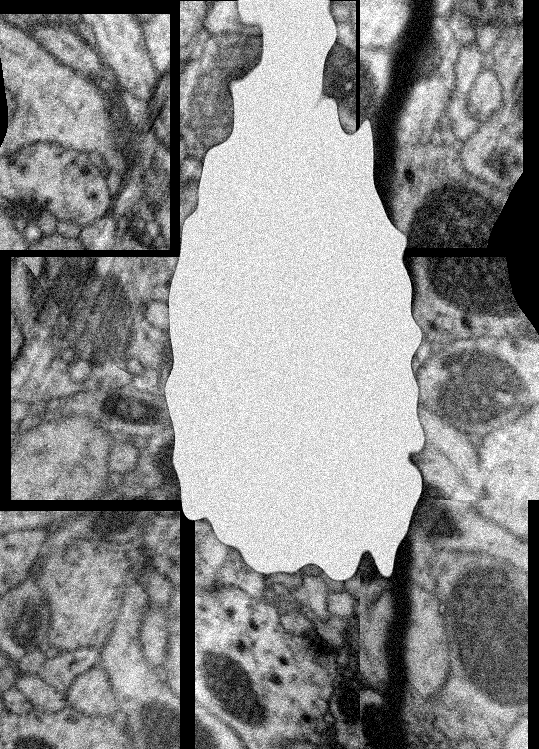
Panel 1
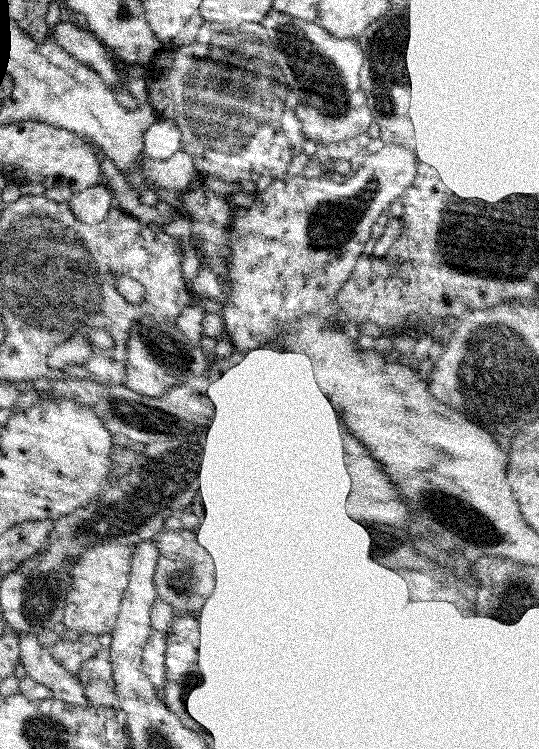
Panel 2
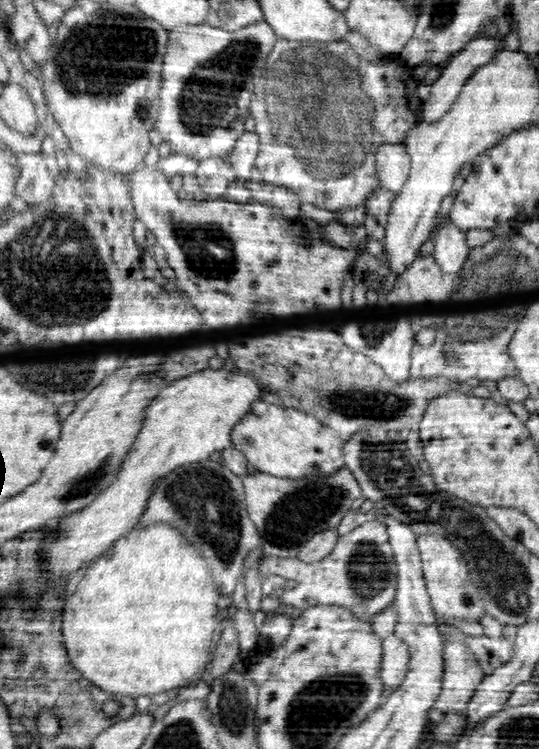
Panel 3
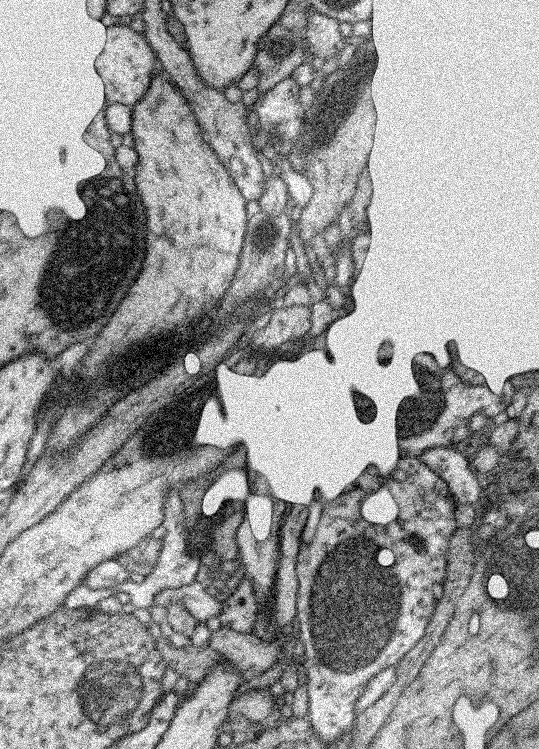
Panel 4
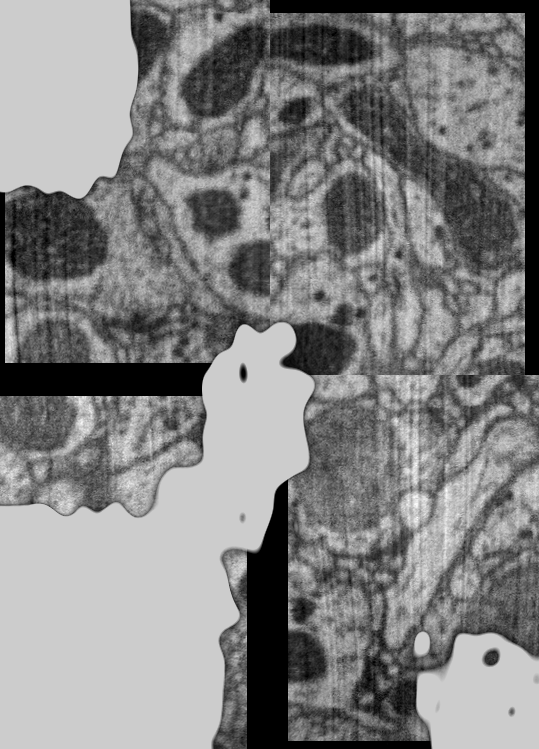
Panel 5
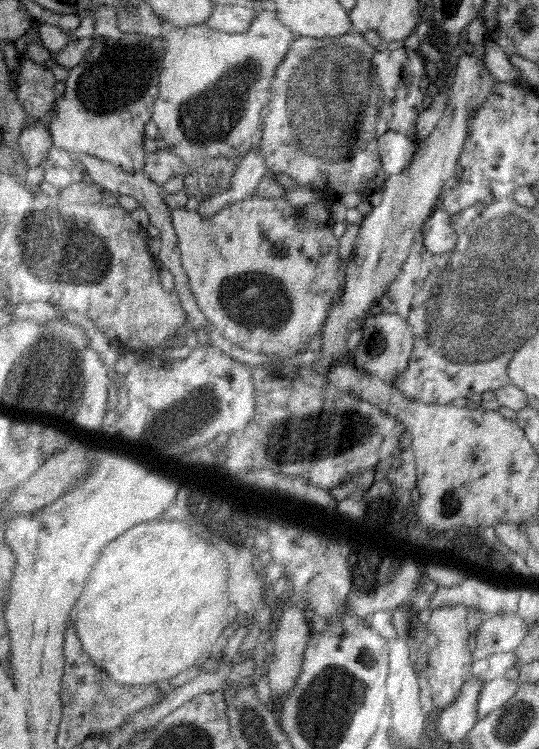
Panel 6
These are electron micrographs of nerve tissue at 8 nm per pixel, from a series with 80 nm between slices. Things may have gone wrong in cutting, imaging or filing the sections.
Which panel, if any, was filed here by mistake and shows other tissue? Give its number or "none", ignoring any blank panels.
4

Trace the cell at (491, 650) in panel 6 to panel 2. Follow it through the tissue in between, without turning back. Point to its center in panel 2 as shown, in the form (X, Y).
(69, 655)

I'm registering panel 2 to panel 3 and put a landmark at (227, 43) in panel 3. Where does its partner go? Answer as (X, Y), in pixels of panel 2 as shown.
(306, 35)

